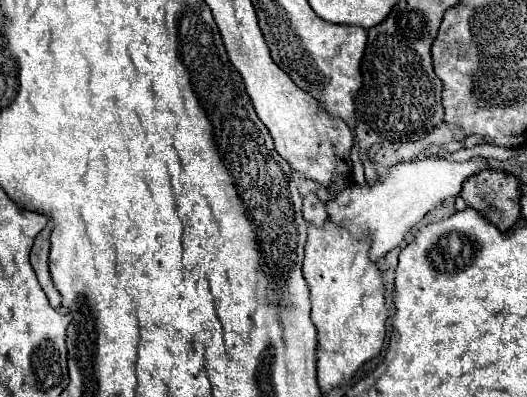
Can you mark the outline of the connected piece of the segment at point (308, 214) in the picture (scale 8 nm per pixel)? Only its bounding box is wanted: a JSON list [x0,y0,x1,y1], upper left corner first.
[302,193,328,227]

